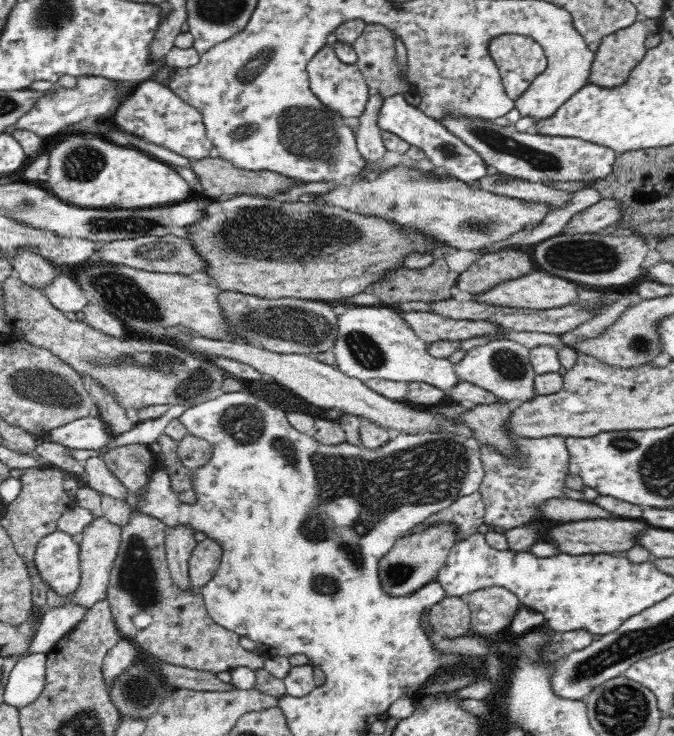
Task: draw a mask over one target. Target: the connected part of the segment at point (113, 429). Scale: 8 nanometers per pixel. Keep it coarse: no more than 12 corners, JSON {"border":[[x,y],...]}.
{"border":[[94,383],[98,418],[112,438],[132,430],[136,422],[115,398]]}

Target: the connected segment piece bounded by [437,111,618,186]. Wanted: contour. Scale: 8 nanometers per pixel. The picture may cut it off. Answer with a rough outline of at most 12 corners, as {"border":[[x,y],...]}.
{"border":[[448,111],[437,121],[495,172],[588,186],[618,156],[576,137],[522,133]]}

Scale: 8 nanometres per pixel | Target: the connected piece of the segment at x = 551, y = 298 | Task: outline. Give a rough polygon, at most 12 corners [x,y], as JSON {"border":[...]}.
{"border":[[535,269],[472,299],[546,310],[576,304],[582,286]]}

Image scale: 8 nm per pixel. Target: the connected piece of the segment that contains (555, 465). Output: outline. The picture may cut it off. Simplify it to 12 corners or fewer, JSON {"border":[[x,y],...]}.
{"border":[[563,436],[518,437],[504,458],[481,444],[484,522],[508,530],[564,497]]}

